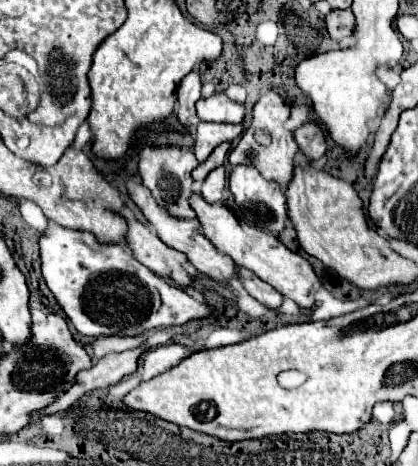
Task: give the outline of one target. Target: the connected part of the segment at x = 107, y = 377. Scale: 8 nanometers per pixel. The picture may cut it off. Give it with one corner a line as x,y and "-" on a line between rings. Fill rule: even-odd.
140,345
136,349
128,349
128,351
122,351
122,353
108,353
104,359
100,359
98,363
94,363
94,367
78,373
76,383
68,389
68,393
62,395
54,405
50,405
50,407
34,413
30,423
34,423
42,415
54,415
58,411
66,411
84,393
116,385
122,377
126,377
126,375
130,375
130,373
134,373
138,369
138,357
142,355
144,349
146,347

